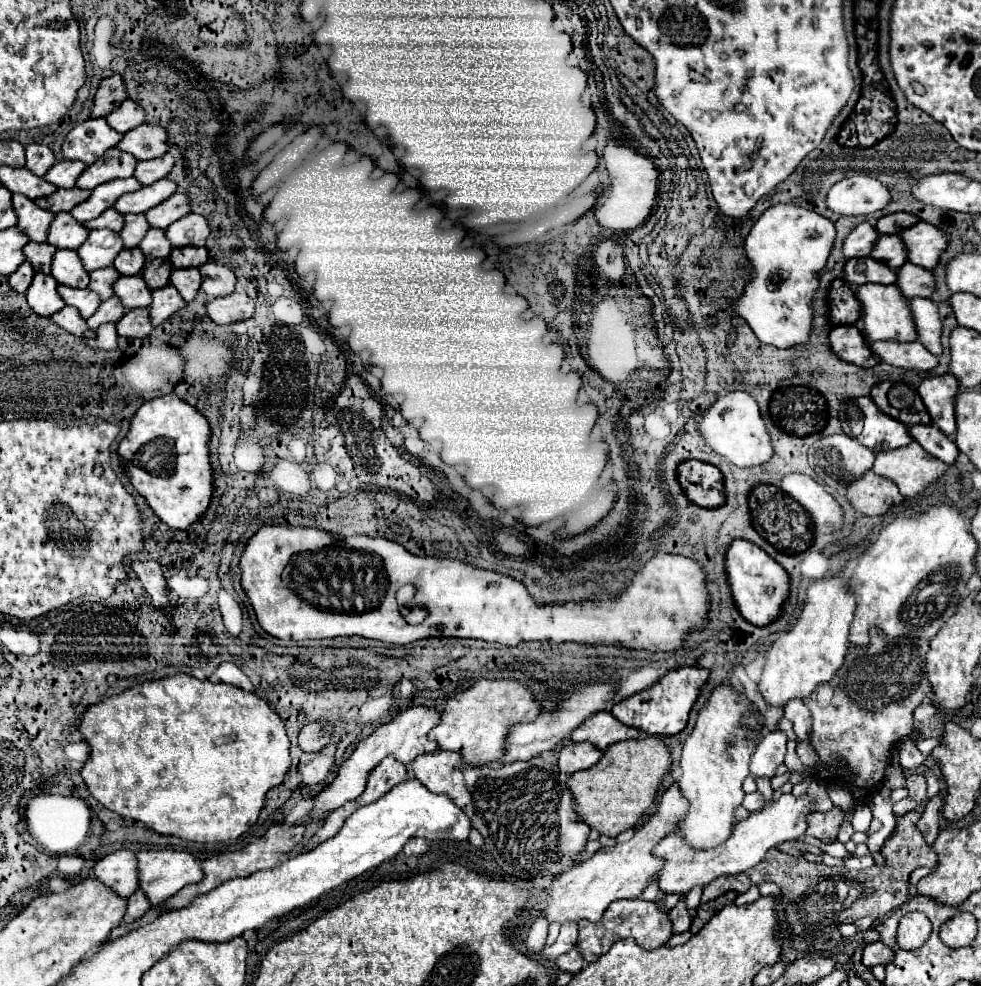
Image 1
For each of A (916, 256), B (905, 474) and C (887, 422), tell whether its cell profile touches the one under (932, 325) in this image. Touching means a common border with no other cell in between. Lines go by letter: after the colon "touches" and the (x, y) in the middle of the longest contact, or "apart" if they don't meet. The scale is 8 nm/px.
A: apart
B: apart
C: apart

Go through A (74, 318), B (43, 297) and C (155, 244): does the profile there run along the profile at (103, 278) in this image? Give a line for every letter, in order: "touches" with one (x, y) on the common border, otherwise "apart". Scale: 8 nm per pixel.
A: apart
B: apart
C: apart

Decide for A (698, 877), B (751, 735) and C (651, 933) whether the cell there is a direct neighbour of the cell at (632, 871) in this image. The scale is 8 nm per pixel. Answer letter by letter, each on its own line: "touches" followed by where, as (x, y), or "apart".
A: touches (661, 856)
B: touches (686, 799)
C: touches (606, 908)

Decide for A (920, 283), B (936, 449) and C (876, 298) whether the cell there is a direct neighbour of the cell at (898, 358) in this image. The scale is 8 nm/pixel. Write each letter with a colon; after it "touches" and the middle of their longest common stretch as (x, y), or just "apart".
A: apart
B: apart
C: touches (893, 340)

